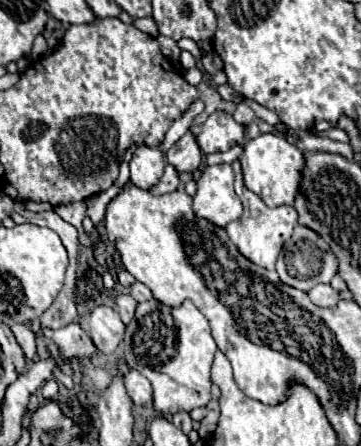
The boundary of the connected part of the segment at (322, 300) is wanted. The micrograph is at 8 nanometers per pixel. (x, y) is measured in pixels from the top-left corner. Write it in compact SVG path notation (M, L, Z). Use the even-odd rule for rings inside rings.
M315 285L307 291L307 295L317 307L333 307L335 303L339 303L339 295L331 289L331 285Z

